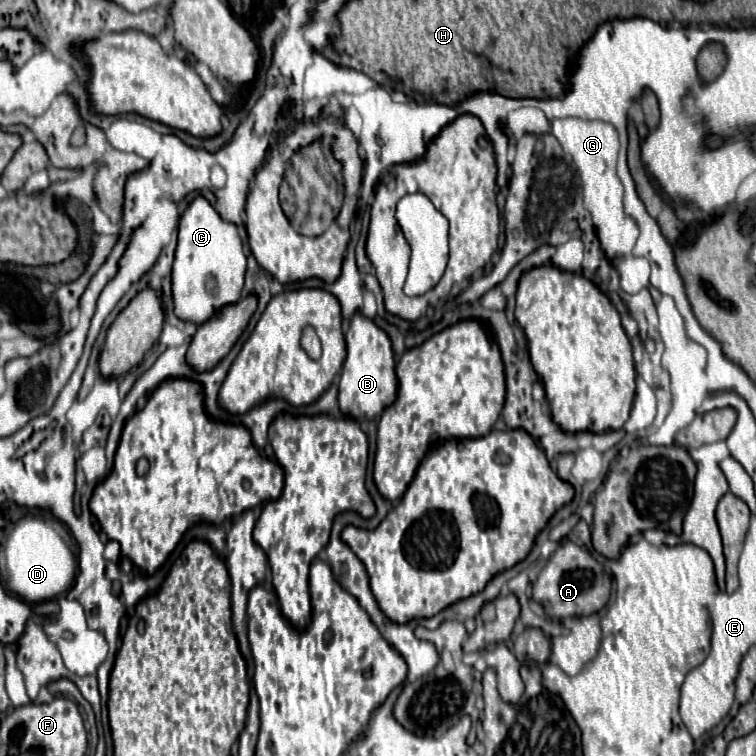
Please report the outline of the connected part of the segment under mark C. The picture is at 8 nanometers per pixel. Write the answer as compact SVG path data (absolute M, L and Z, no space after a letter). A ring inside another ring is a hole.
M198 196L182 214L178 230L178 246L172 268L172 296L176 316L194 324L206 322L208 318L212 318L212 314L216 314L216 310L220 310L220 306L240 300L244 288L244 274L246 256L236 224L226 222L204 196ZM208 276L216 278L216 296L208 294L204 288L204 280Z

